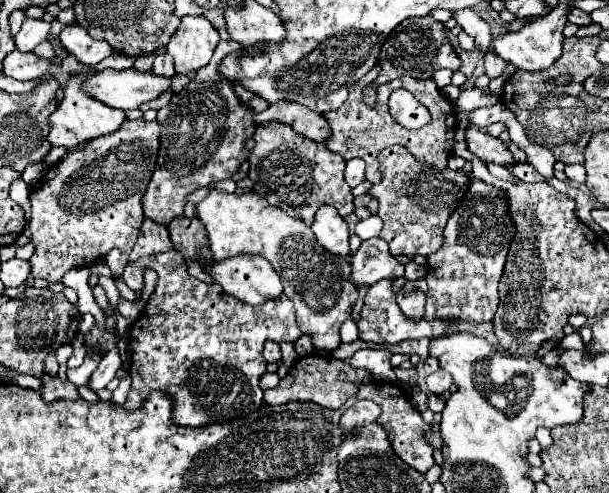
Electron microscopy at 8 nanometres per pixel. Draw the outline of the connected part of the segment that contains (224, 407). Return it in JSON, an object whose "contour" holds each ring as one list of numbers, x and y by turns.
{"contour":[[171,249,171,253,160,253,152,257,138,259,139,266,153,269,159,273,159,281,155,293,151,295,145,311,131,327,133,347,129,373,133,377,131,391,125,401,125,409,133,411,143,405,149,397,149,391,159,389,171,395,175,409,175,423,185,427,203,427,207,423,225,423,257,411,263,405,263,389,259,387,259,379,265,373,265,357,263,343,271,337,271,341,297,341,301,337,299,327,295,325,295,311,291,299,279,295,263,305,247,305,237,301,235,297,223,293,223,289,215,283,203,283,187,273,185,259,179,251]]}

